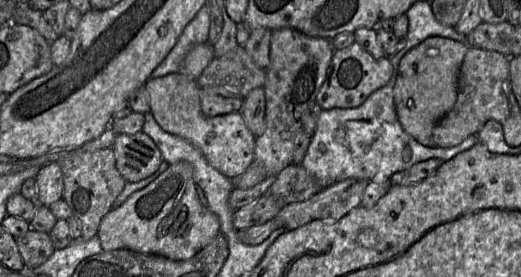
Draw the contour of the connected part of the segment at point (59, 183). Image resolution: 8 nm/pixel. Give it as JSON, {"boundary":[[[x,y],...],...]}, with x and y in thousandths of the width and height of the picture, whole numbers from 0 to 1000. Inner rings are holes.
{"boundary":[[[98,585],[81,603],[69,639],[69,729],[94,747],[121,715],[121,628],[111,585]]]}

